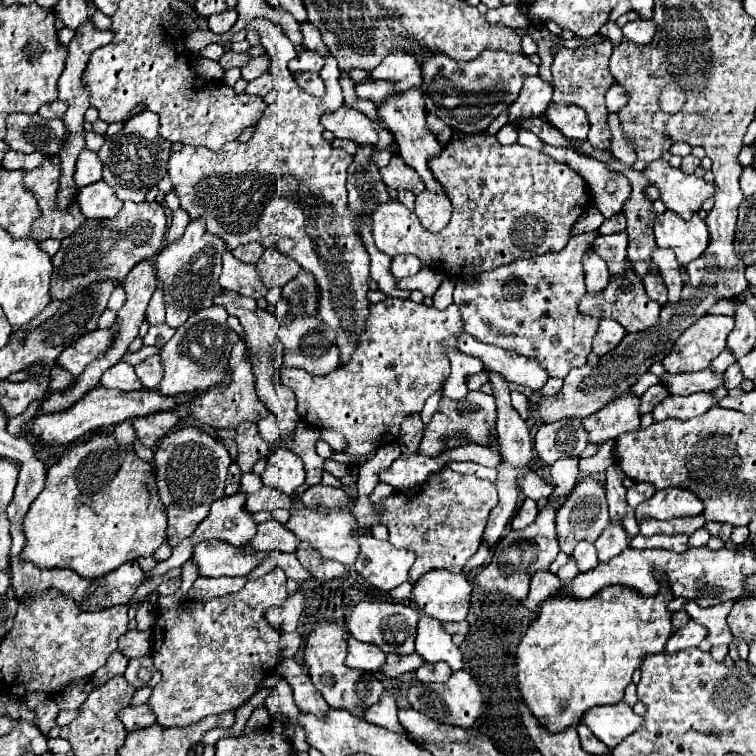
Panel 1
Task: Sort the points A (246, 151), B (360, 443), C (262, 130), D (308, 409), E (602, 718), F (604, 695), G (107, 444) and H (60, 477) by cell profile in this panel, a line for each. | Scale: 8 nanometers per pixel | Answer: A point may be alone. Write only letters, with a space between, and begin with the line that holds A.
A C
B D
E
F
G H

